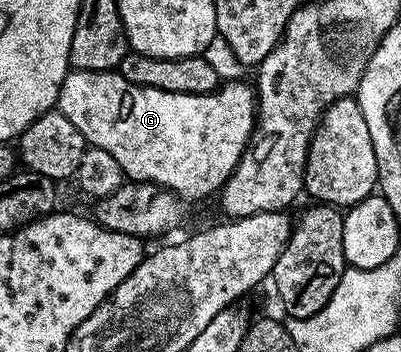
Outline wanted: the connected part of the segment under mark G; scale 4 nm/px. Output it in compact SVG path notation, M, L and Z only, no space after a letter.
M79 70L69 71L66 79L60 87L60 99L58 101L58 110L62 114L66 114L66 118L70 118L70 122L74 122L74 126L78 126L78 130L83 134L85 141L91 147L101 148L110 154L114 154L114 158L118 162L118 166L122 166L125 177L132 180L151 180L153 184L160 184L164 188L168 188L177 196L185 201L200 200L203 196L215 197L223 188L224 184L230 178L230 174L238 166L240 155L248 149L252 139L252 129L256 126L256 94L251 83L245 82L224 82L219 88L215 88L212 92L206 94L186 94L185 92L167 92L161 88L149 88L143 84L135 84L130 82L119 71L111 72L82 72Z

